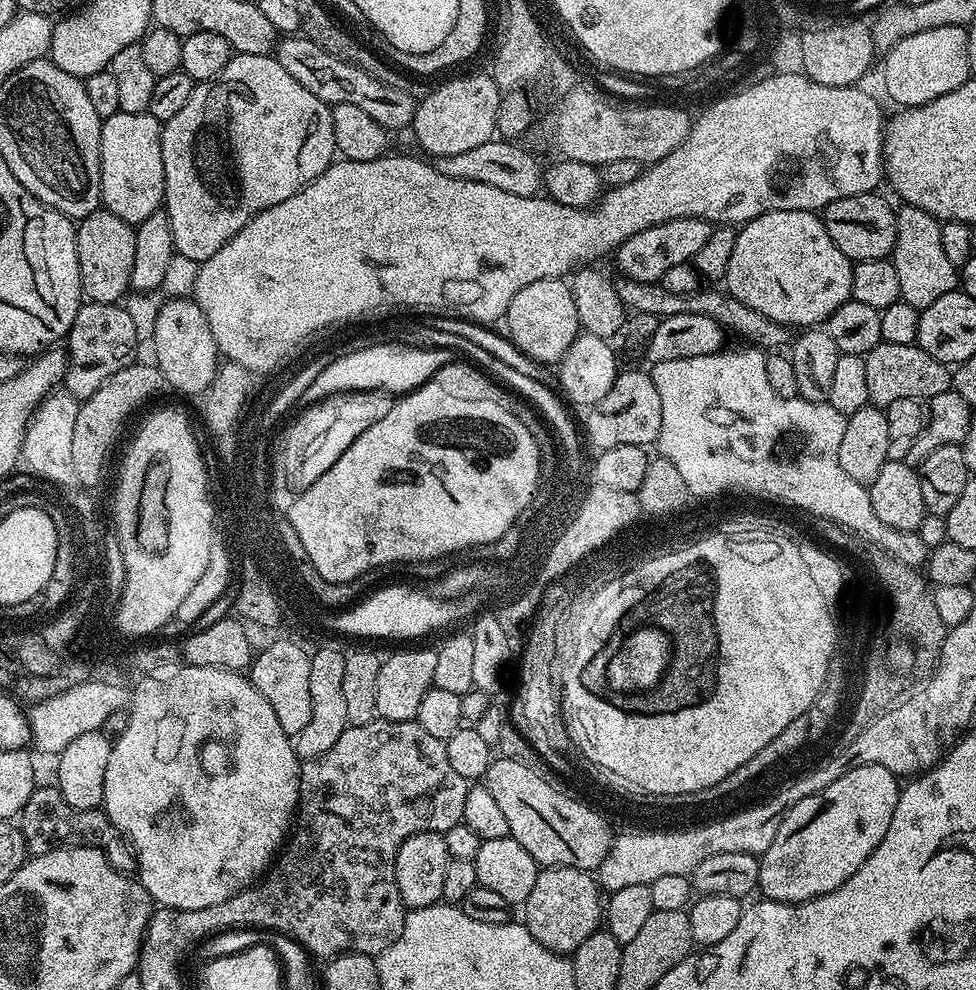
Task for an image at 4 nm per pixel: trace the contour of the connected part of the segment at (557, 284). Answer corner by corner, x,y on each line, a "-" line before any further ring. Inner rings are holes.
563,279
530,282
526,290
514,294
506,317
506,335
526,355
540,363
555,365
570,350
570,346
582,329
578,322
578,310
574,306
574,294

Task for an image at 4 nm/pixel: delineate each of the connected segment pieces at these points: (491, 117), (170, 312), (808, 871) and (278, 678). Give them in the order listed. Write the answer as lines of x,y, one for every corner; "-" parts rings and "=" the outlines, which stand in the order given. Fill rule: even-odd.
460,74
457,80
438,85
425,100
417,103
410,132
416,135
417,142
431,153
431,157
462,154
473,146
482,146
482,142
497,135
498,110
496,87
493,87
490,78
=
168,298
161,303
150,347
156,355
154,363
163,374
165,385
176,392
185,392
188,396
199,397
207,393
216,377
216,369
222,363
220,350
216,347
214,334
210,330
210,322
192,298
=
858,766
844,772
826,790
816,796
802,798
793,808
789,808
783,822
774,834
774,842
759,857
760,882
758,892
765,900
777,900
783,904
800,904
803,900
818,898
838,890
870,854
882,842
886,830
890,827
890,818
894,818
894,806
898,806
901,781
886,766
=
295,639
274,642
254,656
250,665
250,679
258,694
270,702
278,717
278,726
289,738
295,738
310,722
310,662
309,649

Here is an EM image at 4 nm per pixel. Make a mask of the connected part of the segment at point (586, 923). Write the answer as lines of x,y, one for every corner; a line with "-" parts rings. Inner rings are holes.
541,867
534,878
534,890
530,890
530,898
522,906
522,923
528,927
530,934
542,942
552,952
571,954
576,951
590,934
598,931
602,924
602,889
597,877
592,872
583,872
577,868
545,868

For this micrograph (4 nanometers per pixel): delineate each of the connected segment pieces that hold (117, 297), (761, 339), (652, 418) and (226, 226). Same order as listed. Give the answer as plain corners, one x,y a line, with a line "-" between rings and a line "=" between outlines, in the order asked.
97,210
76,224
76,249
80,267
80,291
85,301
94,304
115,304
123,301
132,288
134,270
133,225
122,222
118,214
=
617,275
614,283
618,290
618,298
622,298
625,309
631,310
633,313
641,312
642,314
654,314
659,318
673,316
674,314
682,314
689,312
690,314
706,314
706,318
714,318
714,322
718,322
729,333
732,332
736,336
741,336
741,341
747,342
749,345
755,346
761,350
780,350
780,348
789,343
789,329
785,325
774,322
770,318
766,318
762,314
758,314
758,310
750,310
750,306
746,306
746,302
738,302
738,298
734,298
726,290
715,292
715,287
692,292
689,296
682,294
670,294
660,282
651,284
650,282
638,282
629,276
=
621,371
606,398
591,405
588,416
587,443
606,449
614,446
655,445
662,430
662,398
658,398
658,386
654,386
651,375
644,372
=
236,54
232,60
213,80
202,80
197,83
194,91
190,94
190,99
186,101
186,106
174,114
174,118
163,121
160,129
162,138
162,166
164,167
164,202
163,211
167,212
170,218
170,230
174,230
174,246
177,253
191,260
205,261
210,259
238,230
253,216
270,206
278,206
278,202
286,202
286,198
294,198
298,190
302,190
314,178
321,176
326,169
334,163
337,155
336,143
334,142
334,118
331,107
323,104
302,82
298,82
276,61
275,55
269,54
259,56
258,54

